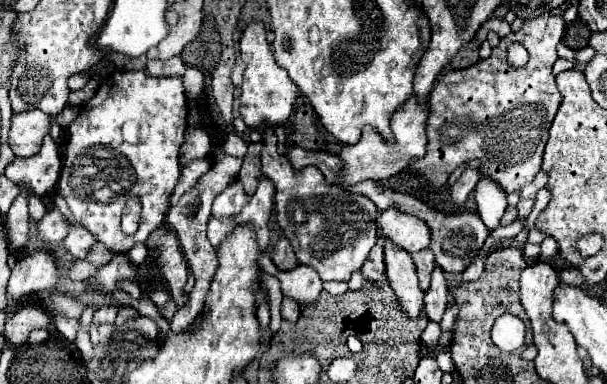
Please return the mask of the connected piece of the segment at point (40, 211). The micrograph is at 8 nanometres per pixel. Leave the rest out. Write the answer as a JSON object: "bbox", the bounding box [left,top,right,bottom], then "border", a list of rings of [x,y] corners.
{"bbox":[28,194,46,222],"border":[[[34,194],[28,198],[28,208],[30,208],[30,218],[36,220],[36,222],[46,214],[44,202],[42,202],[38,196],[34,196]]]}

